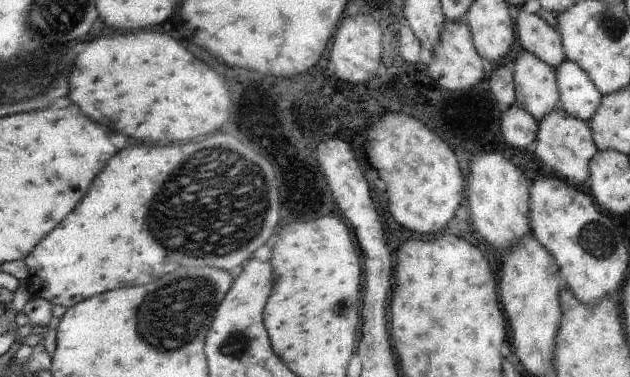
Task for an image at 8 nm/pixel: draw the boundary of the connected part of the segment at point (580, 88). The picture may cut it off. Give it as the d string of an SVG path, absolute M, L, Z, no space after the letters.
M564 59L554 68L558 96L558 106L568 116L578 118L588 124L600 104L601 94L592 84L588 74L571 60Z

